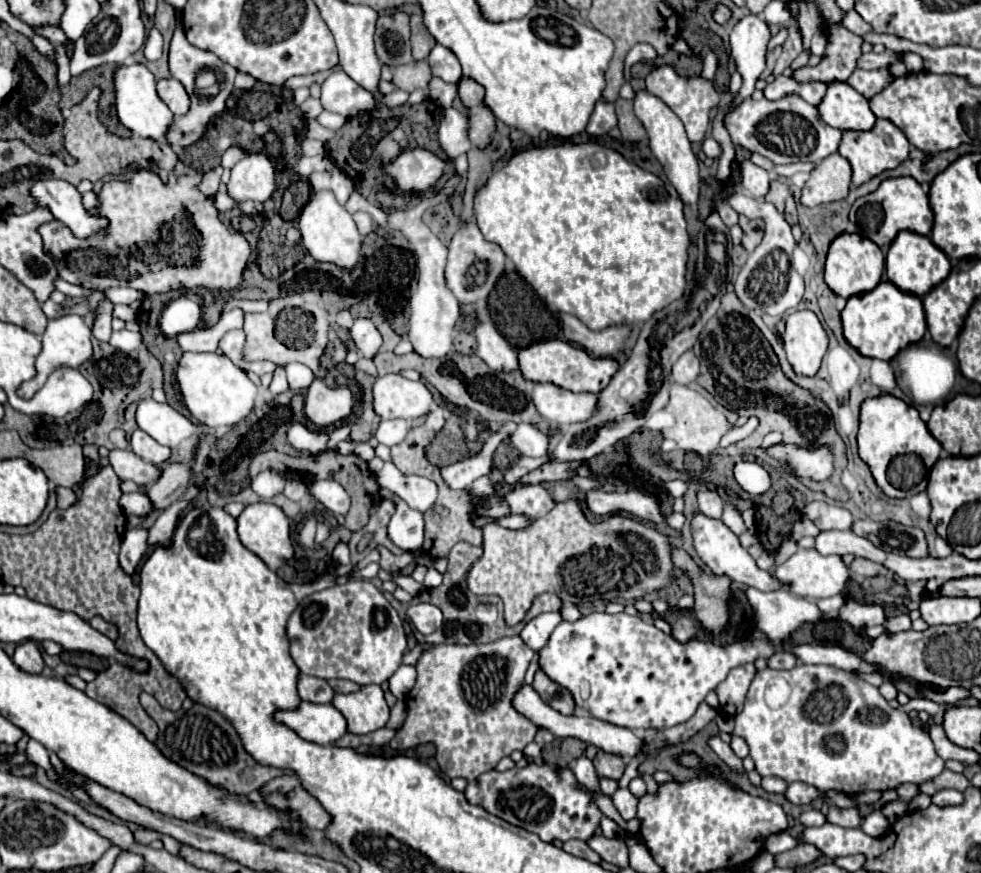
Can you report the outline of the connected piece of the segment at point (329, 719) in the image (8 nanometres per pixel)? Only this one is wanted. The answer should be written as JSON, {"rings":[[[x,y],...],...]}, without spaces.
{"rings":[[[300,703],[294,711],[278,711],[276,721],[294,729],[300,737],[330,745],[338,741],[346,733],[346,719],[334,705],[314,705],[314,703]]]}

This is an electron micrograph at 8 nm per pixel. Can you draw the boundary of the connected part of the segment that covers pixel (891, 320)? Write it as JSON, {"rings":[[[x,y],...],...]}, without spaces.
{"rings":[[[880,281],[872,291],[852,295],[842,309],[842,327],[846,341],[866,357],[894,359],[910,343],[918,343],[926,331],[926,317],[922,311],[922,299],[912,293],[904,293],[890,281]]]}

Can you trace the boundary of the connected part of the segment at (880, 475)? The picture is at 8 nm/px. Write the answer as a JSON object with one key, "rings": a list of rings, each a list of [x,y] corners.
{"rings":[[[880,395],[880,397],[866,399],[860,407],[858,449],[860,449],[862,461],[870,467],[878,487],[882,487],[882,491],[888,497],[898,497],[898,489],[888,485],[888,479],[886,479],[886,469],[888,469],[890,459],[894,455],[902,455],[902,453],[916,453],[922,457],[922,461],[930,469],[938,461],[942,445],[930,435],[926,423],[920,419],[918,411],[912,405],[904,403],[902,399],[898,399],[894,395]]]}

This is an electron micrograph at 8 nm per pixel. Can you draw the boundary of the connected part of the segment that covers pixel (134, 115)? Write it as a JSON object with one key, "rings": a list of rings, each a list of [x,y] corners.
{"rings":[[[140,63],[122,65],[114,75],[116,85],[116,111],[120,121],[134,133],[146,139],[166,143],[166,135],[170,125],[174,123],[174,113],[166,107],[166,103],[156,93],[156,79],[154,75]]]}

